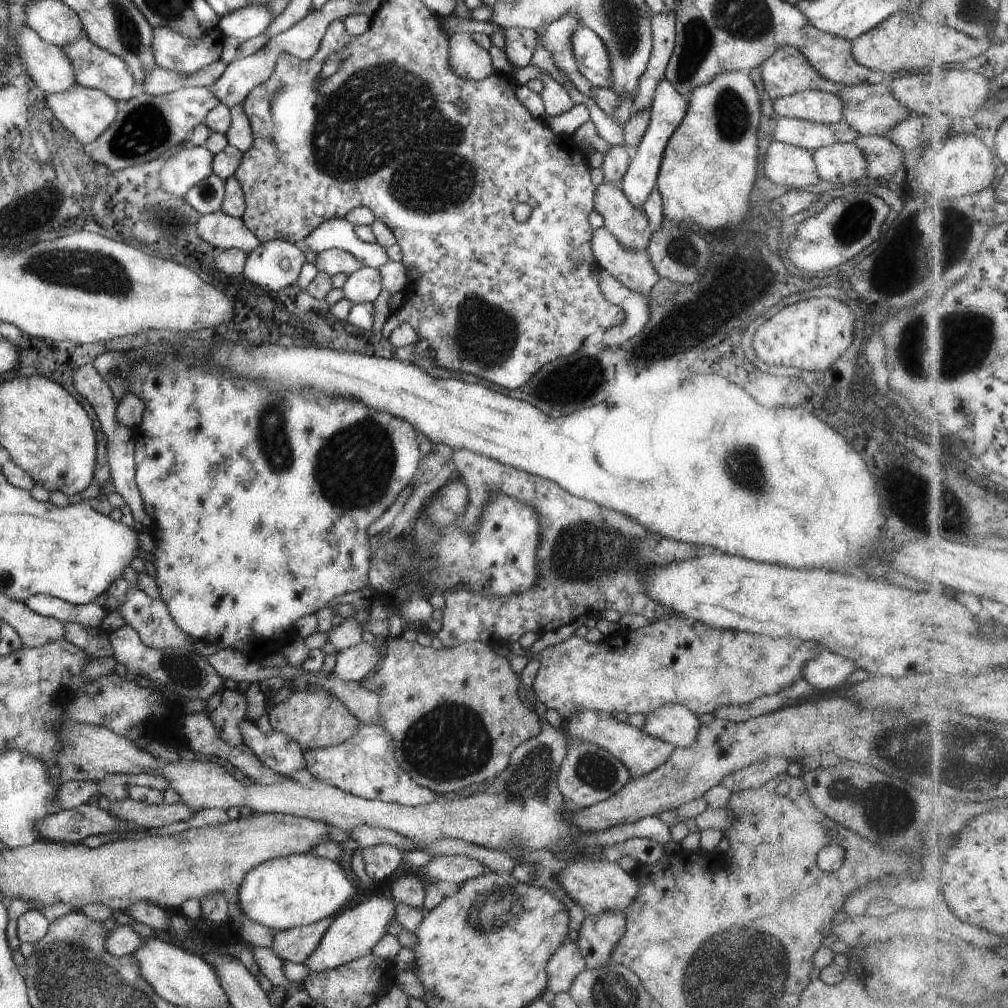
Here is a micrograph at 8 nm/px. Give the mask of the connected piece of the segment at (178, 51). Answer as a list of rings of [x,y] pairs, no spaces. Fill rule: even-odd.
[[[153,28],[151,48],[159,68],[193,74],[220,57],[225,36],[213,30],[203,36],[184,36],[171,28]]]

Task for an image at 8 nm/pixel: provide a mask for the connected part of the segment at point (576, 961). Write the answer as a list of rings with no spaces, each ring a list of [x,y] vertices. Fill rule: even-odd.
[[[576,941],[563,942],[545,964],[545,974],[547,974],[545,989],[553,993],[569,990],[573,978],[584,969],[585,962]]]

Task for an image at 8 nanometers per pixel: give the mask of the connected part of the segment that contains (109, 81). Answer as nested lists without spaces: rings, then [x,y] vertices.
[[[87,35],[79,36],[73,44],[65,44],[60,49],[63,50],[63,54],[67,56],[67,60],[73,66],[75,83],[93,90],[100,90],[115,102],[129,100],[129,98],[137,94],[138,88],[133,76],[131,76],[131,72],[127,70],[127,64],[121,58],[111,56],[109,52],[101,50],[99,46],[95,46],[87,38]]]

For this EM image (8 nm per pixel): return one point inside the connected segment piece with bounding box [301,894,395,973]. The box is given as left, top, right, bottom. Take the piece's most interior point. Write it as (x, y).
(352, 933)

